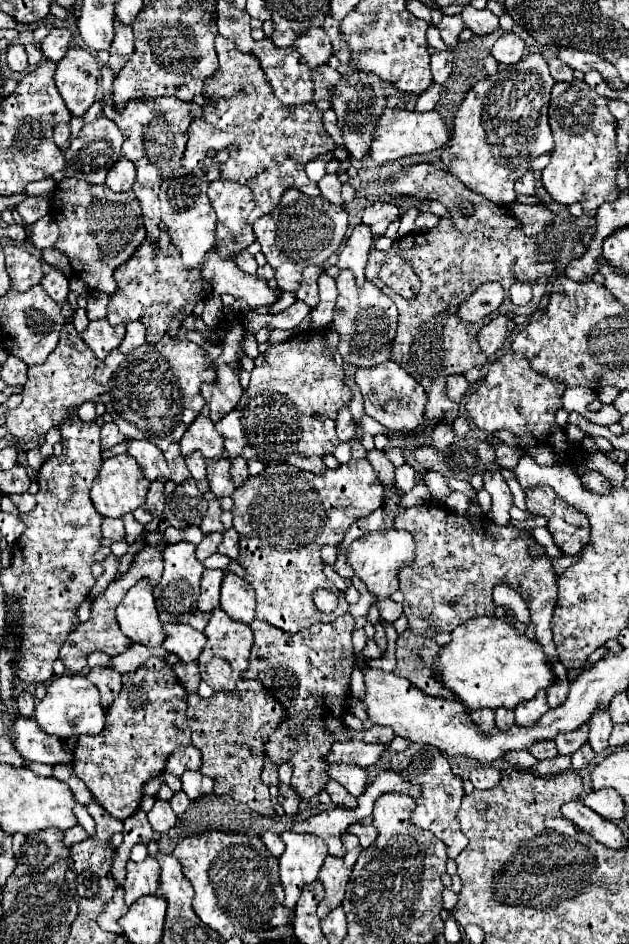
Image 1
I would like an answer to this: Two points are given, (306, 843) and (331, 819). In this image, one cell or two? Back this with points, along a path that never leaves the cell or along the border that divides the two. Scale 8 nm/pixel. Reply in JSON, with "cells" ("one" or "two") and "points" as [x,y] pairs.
{"cells":"two","points":[[291,831],[298,834],[313,834],[314,836],[319,836],[326,843],[329,855]]}

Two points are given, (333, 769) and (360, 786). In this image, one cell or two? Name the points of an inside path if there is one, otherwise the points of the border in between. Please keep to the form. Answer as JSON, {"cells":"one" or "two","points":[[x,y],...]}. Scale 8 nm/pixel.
{"cells":"one","points":[[348,773]]}

